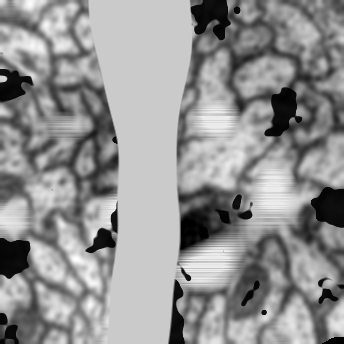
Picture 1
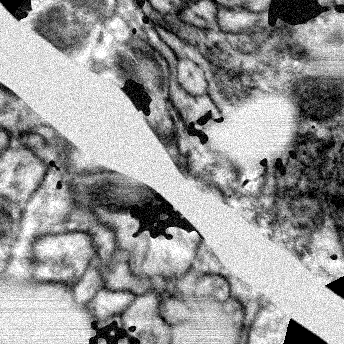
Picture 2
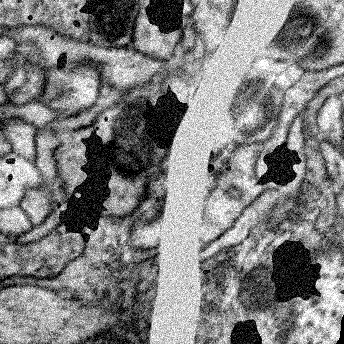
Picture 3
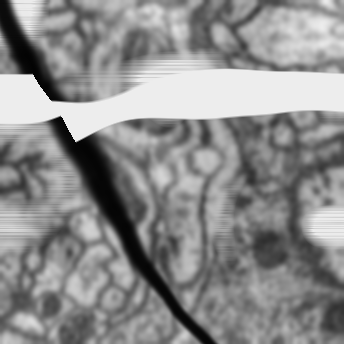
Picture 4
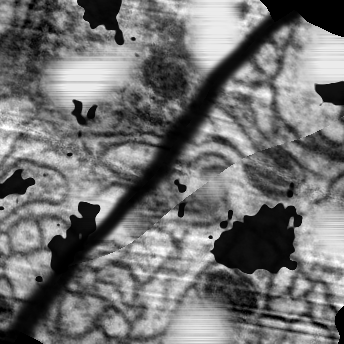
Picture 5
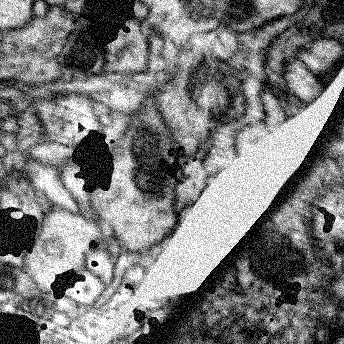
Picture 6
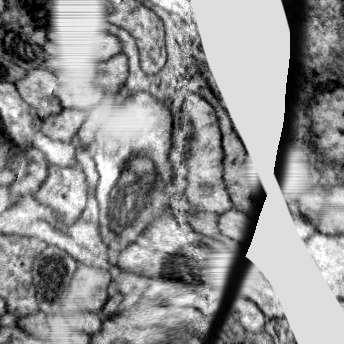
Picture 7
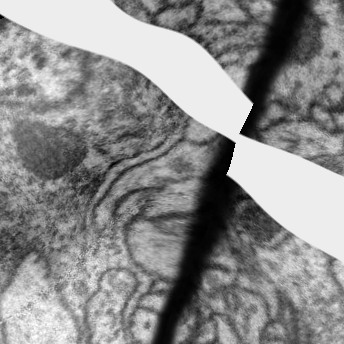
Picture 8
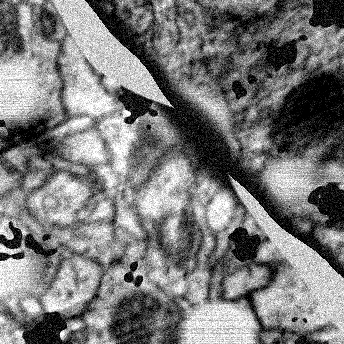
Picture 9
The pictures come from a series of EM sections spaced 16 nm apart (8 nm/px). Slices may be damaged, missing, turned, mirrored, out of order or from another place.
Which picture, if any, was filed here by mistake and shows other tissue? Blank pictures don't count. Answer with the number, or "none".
1

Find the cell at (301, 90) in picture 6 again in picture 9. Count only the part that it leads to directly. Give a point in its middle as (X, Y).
(243, 280)

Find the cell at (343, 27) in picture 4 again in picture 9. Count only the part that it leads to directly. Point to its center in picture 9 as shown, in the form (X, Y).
(298, 299)

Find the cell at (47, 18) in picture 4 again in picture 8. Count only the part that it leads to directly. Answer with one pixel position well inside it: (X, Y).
(322, 115)

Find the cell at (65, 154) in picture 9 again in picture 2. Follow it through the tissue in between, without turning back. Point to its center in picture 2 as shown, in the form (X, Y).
(116, 271)

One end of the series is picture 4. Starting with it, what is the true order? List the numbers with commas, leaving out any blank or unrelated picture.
4, 5, 7, 3, 2, 6, 8, 9

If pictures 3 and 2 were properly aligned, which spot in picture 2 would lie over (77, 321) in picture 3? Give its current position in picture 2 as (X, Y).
(323, 258)

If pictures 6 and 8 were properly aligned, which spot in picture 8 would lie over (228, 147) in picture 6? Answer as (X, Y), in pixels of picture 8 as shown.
(209, 148)

